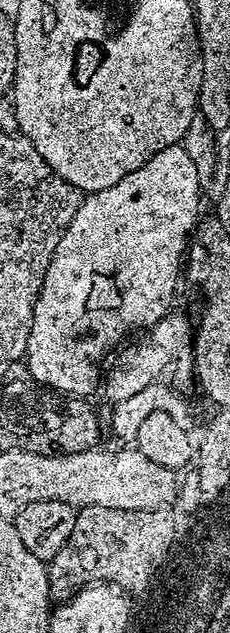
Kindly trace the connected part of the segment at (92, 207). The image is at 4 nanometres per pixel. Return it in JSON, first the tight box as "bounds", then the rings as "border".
{"bounds":[24,144,200,396],"border":[[[179,144],[156,152],[156,156],[152,156],[152,160],[140,164],[140,168],[136,168],[136,172],[128,172],[128,176],[124,176],[124,180],[112,184],[112,188],[96,190],[87,193],[83,197],[76,216],[72,216],[72,224],[68,224],[64,236],[60,236],[60,244],[56,244],[56,252],[48,264],[48,272],[44,276],[44,284],[40,288],[38,299],[34,305],[32,328],[28,336],[24,362],[25,365],[30,365],[31,375],[29,374],[29,377],[37,385],[56,390],[60,394],[90,396],[90,393],[97,386],[99,389],[100,386],[98,365],[101,364],[102,357],[106,353],[109,355],[123,341],[121,338],[130,329],[138,330],[137,332],[145,331],[149,327],[155,326],[166,314],[171,313],[173,306],[170,305],[174,302],[174,289],[178,286],[178,274],[180,278],[180,271],[184,266],[184,255],[188,249],[188,239],[200,218],[200,215],[198,215],[198,189],[200,189],[200,183],[196,176],[196,164],[192,164],[192,159],[189,158],[188,152]]]}

